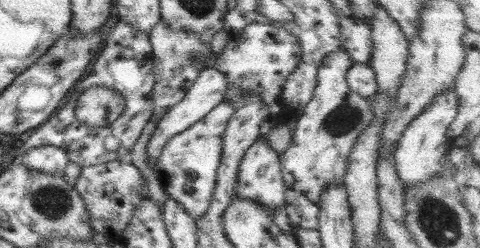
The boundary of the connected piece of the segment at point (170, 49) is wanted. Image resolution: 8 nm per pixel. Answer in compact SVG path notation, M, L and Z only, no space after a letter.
M162 20L152 28L149 40L154 58L152 71L155 77L154 91L152 93L152 102L154 102L155 108L152 111L151 118L154 118L158 123L160 118L164 116L164 112L184 98L188 89L196 81L196 77L202 73L203 69L206 69L208 61L212 59L212 45L210 42L204 42L194 32L176 30L176 28L168 26Z

